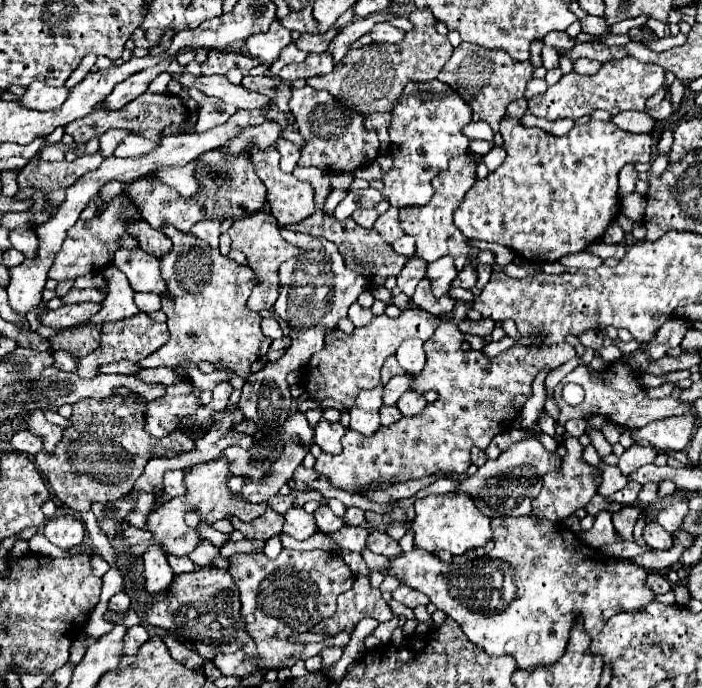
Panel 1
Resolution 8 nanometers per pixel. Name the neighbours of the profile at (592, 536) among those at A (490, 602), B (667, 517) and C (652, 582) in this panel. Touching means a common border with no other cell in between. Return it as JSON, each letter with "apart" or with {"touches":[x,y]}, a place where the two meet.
{"A":{"touches":[587,544]},"B":"apart","C":"apart"}

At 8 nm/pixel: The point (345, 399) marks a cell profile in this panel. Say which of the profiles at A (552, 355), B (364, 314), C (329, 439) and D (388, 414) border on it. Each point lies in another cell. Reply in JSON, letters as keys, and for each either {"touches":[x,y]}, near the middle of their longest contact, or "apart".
{"A":{"touches":[431,335]},"B":{"touches":[367,324]},"C":"apart","D":"apart"}

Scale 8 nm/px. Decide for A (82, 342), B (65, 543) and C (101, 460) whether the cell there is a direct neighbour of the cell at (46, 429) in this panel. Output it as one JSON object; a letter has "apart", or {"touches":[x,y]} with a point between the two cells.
{"A":"apart","B":"apart","C":{"touches":[55,445]}}

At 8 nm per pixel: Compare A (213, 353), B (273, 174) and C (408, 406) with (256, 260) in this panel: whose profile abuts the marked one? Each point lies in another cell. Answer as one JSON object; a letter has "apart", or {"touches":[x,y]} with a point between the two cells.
{"A":{"touches":[253,289]},"B":{"touches":[273,216]},"C":"apart"}

